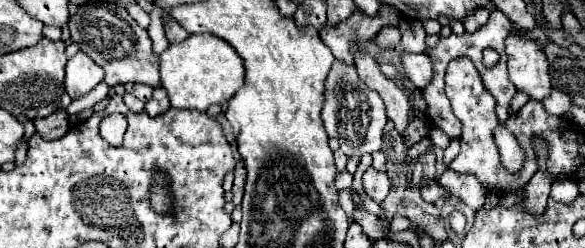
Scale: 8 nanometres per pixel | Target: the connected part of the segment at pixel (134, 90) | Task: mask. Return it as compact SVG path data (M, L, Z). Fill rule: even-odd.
M126 83L126 91L128 93L132 93L134 97L138 97L140 101L150 101L150 97L152 97L152 89L150 87L146 87L146 85L132 85L132 83Z

